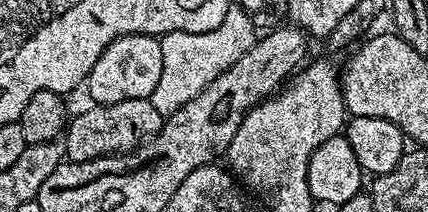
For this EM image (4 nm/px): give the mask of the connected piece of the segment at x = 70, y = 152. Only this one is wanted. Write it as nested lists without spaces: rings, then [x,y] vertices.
[[[149,97],[124,99],[111,105],[94,103],[89,107],[91,109],[69,118],[64,130],[66,161],[91,161],[97,157],[112,157],[115,153],[130,153],[162,130],[164,114],[152,107]]]

